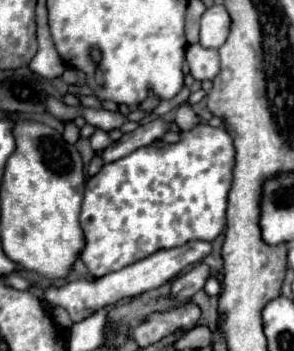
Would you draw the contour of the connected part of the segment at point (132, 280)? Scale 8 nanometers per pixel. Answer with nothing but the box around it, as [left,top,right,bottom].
[47,241,211,323]

